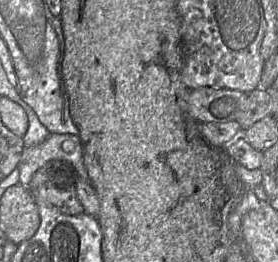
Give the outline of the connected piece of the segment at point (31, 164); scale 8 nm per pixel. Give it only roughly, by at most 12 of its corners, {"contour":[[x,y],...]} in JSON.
{"contour":[[49,134],[24,147],[17,165],[19,184],[51,160],[71,164],[88,180],[78,135]]}

